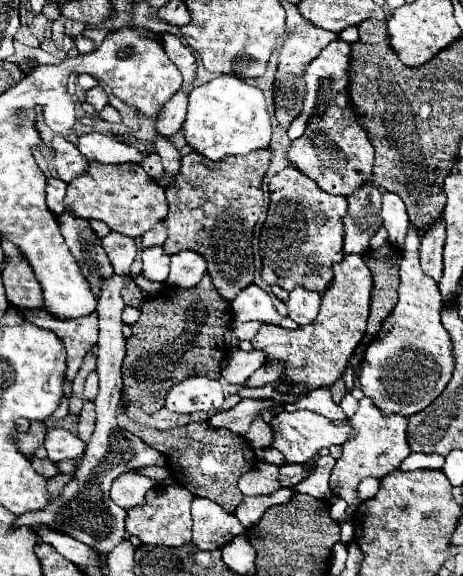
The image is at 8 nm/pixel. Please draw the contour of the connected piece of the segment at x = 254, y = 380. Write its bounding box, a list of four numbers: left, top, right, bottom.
[243,364,283,388]

